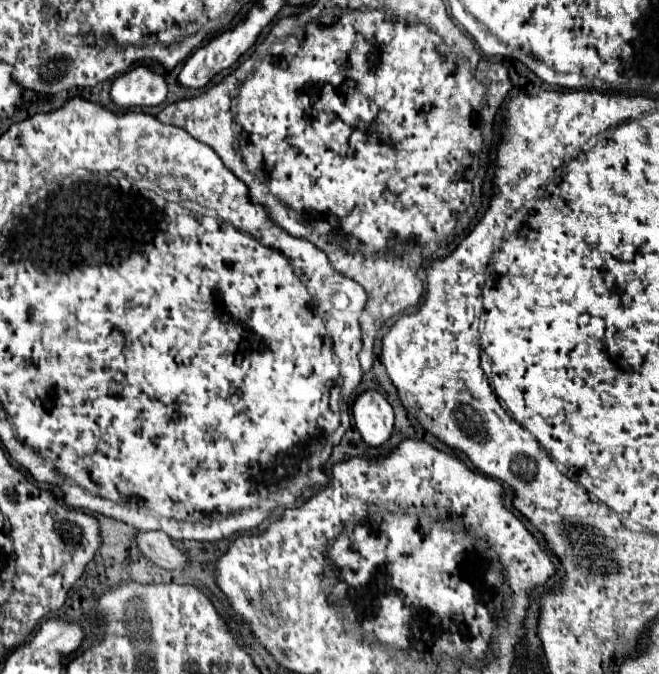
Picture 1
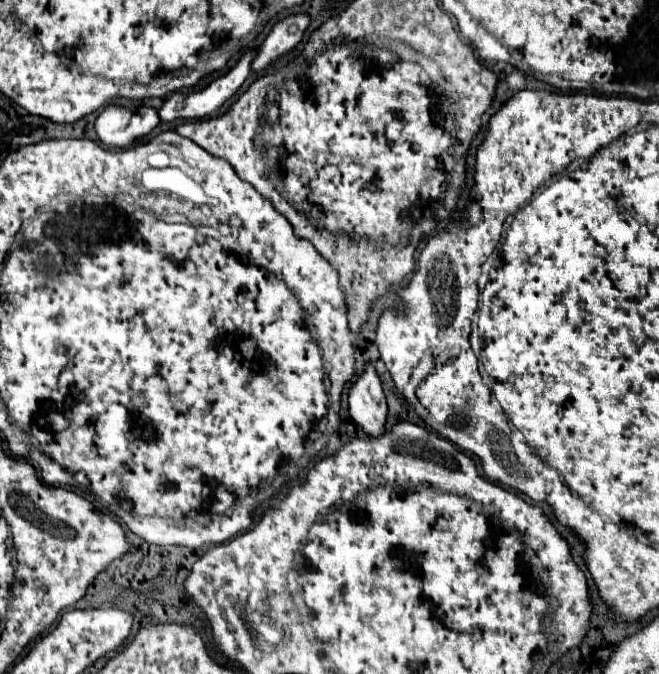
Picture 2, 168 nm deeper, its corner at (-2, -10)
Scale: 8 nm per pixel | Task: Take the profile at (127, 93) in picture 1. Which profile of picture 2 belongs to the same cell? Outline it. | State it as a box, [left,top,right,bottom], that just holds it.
[96,106,160,148]

